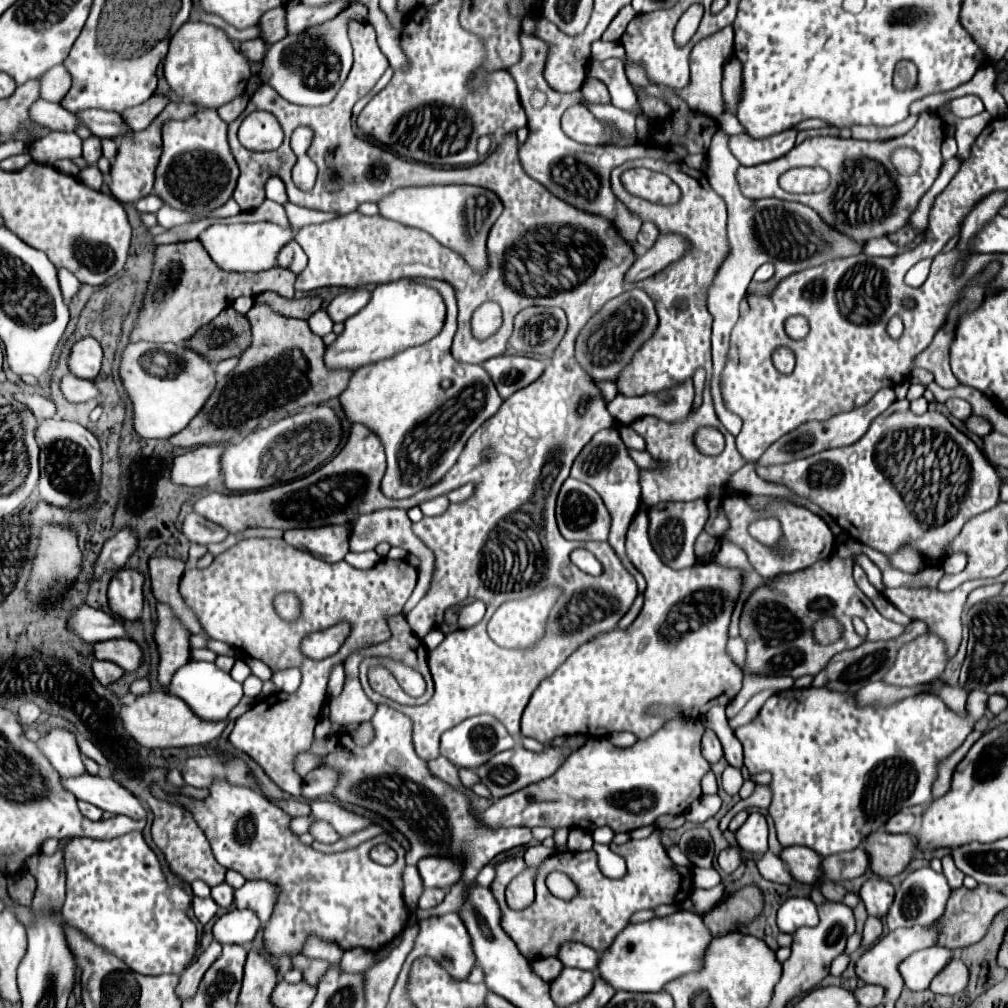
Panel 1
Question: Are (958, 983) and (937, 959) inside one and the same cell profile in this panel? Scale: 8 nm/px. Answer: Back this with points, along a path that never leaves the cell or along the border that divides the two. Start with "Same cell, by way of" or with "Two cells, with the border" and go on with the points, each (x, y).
Two cells, with the border (928, 990), (933, 980), (959, 954)

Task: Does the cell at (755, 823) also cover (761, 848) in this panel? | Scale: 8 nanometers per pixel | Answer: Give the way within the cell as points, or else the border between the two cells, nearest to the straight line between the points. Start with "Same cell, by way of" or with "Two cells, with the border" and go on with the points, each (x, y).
Same cell, by way of (756, 845)

